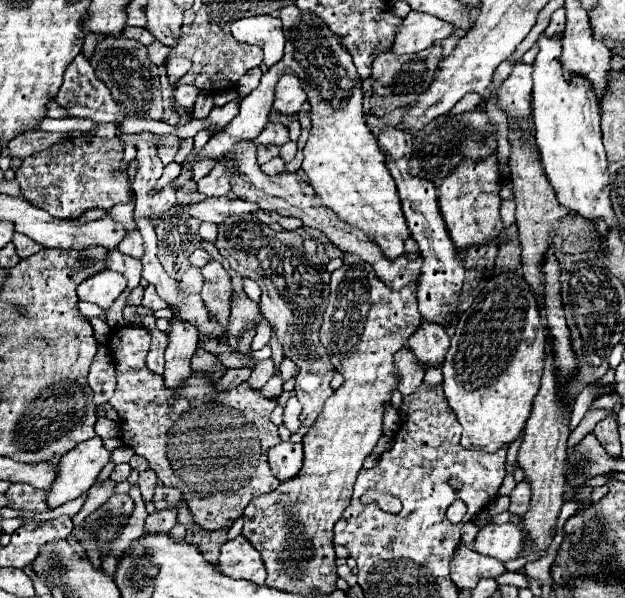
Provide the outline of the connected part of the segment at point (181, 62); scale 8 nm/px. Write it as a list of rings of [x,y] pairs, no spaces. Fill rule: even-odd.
[[[174,58],[174,60],[166,60],[166,74],[168,74],[168,82],[170,86],[174,86],[186,72],[190,70],[190,62],[184,58]]]

